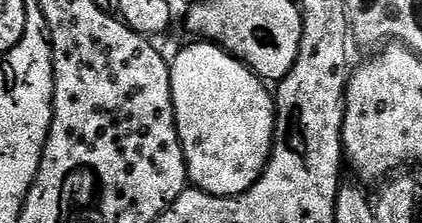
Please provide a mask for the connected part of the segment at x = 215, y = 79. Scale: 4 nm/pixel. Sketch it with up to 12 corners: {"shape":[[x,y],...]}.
{"shape":[[211,42],[171,61],[188,180],[212,196],[256,185],[276,101]]}

